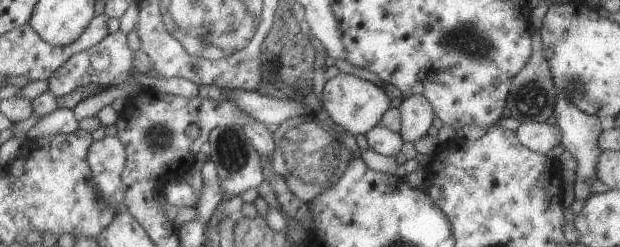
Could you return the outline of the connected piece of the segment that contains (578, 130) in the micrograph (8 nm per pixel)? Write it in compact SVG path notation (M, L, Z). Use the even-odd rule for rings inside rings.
M556 95L555 104L553 105L553 114L556 122L554 123L561 132L561 147L568 151L577 167L575 167L575 182L573 183L575 200L583 201L585 197L592 195L591 193L591 181L596 179L595 163L597 163L597 157L601 152L597 147L597 139L601 135L601 131L604 131L602 120L582 113L573 105L569 103L565 97Z

